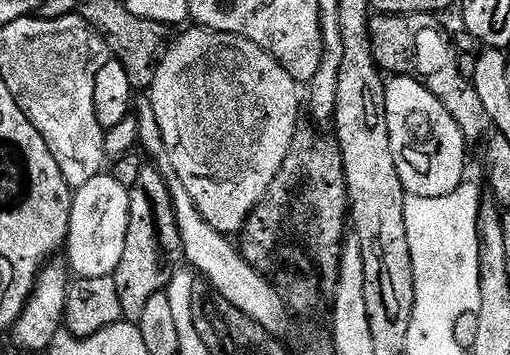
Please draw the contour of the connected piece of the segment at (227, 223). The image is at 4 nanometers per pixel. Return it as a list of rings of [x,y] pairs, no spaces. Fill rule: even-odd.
[[[200,26],[190,27],[190,32],[185,32],[173,45],[164,49],[163,55],[160,57],[157,65],[157,73],[153,79],[152,88],[148,89],[147,100],[148,107],[153,109],[155,114],[155,122],[159,126],[159,130],[163,133],[163,146],[165,147],[164,159],[169,160],[169,164],[173,167],[175,175],[181,179],[180,187],[191,198],[191,202],[197,208],[199,214],[205,219],[206,223],[211,225],[214,230],[222,234],[240,233],[244,229],[245,224],[249,221],[249,216],[258,204],[266,199],[265,196],[269,192],[269,187],[277,180],[277,175],[282,175],[285,167],[285,159],[289,157],[289,151],[293,145],[293,139],[299,127],[301,112],[303,116],[303,100],[297,97],[299,85],[293,80],[280,64],[274,62],[270,56],[266,56],[264,52],[252,47],[246,46],[241,42],[234,42],[230,37],[222,36],[220,32],[210,32]]]

